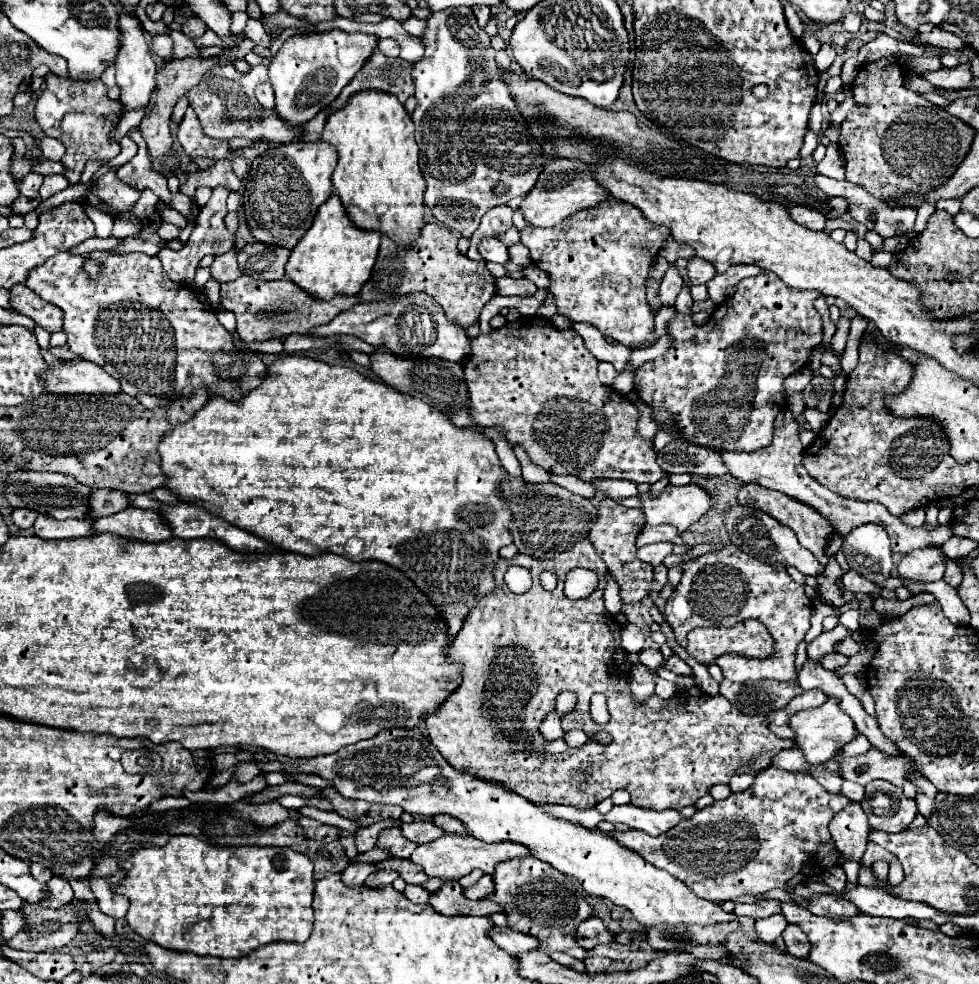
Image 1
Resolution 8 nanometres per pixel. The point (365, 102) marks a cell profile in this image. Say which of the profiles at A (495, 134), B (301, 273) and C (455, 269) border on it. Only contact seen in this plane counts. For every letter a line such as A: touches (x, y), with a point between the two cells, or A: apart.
A: touches (418, 160)
B: touches (351, 219)
C: touches (402, 244)

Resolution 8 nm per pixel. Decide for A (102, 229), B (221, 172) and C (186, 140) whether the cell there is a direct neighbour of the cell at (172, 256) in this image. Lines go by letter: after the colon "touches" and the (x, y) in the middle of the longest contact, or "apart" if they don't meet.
A: apart
B: touches (223, 186)
C: apart

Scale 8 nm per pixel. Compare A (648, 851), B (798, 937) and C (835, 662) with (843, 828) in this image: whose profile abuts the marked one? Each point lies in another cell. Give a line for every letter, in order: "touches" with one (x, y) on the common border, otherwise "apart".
A: touches (830, 822)
B: apart
C: apart

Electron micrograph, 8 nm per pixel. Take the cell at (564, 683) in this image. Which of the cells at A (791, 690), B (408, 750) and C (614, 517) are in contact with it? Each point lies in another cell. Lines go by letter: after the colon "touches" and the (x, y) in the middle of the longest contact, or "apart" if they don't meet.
A: touches (738, 707)
B: touches (457, 767)
C: touches (597, 553)

